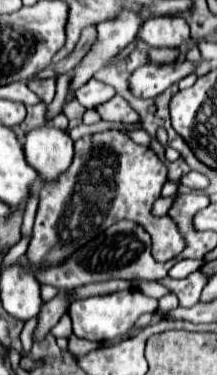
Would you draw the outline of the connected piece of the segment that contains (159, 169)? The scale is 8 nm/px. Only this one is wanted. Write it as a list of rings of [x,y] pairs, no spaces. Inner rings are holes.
[[[103,131],[81,137],[75,141],[75,159],[71,167],[57,183],[41,189],[33,237],[27,249],[29,261],[33,267],[57,267],[57,263],[65,263],[73,251],[89,243],[89,237],[99,235],[99,231],[105,231],[121,219],[139,223],[149,231],[153,237],[153,257],[157,261],[177,257],[185,247],[177,225],[169,217],[151,215],[153,201],[159,197],[165,181],[167,169],[157,155],[149,147],[133,143],[127,135]]]

